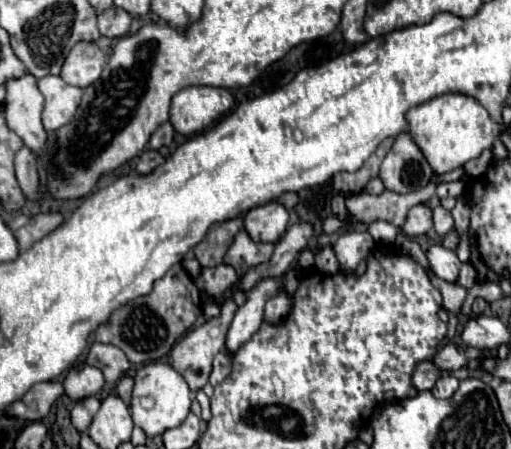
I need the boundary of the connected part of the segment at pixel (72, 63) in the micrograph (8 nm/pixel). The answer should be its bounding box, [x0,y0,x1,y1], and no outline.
[61,42,107,88]

